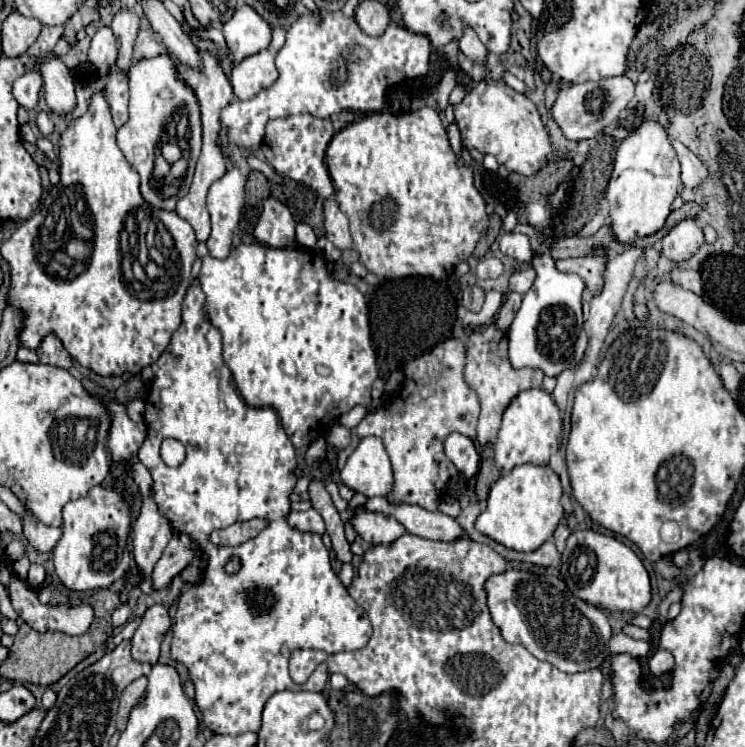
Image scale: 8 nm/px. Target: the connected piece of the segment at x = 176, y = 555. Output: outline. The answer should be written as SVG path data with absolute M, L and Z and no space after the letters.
M177 533L165 547L161 559L153 569L153 587L163 589L175 575L179 575L195 557L197 545L187 533Z

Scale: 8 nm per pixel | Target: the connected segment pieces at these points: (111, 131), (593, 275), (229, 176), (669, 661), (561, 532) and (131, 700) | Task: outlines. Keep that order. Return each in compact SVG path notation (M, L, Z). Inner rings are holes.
M95 91L87 113L71 121L71 125L67 125L67 129L59 137L59 189L49 189L39 211L23 221L1 247L5 261L11 265L9 303L27 313L25 329L21 331L21 343L29 349L35 349L47 333L55 333L63 341L71 357L99 375L121 375L125 371L139 373L167 349L171 335L181 321L181 301L189 287L189 273L195 261L197 245L195 231L175 211L155 209L153 205L147 205L147 201L143 201L139 193L139 175L131 169L121 149L117 147L115 131L117 129L111 119L107 97ZM123 229L137 229L137 233L155 229L155 233L159 233L157 263L161 269L167 269L167 277L163 275L157 279L157 287L151 289L151 297L137 297L125 281L119 259Z
M605 255L583 257L583 259L559 259L555 261L555 267L559 271L577 273L579 277L583 277L589 293L599 293L603 283L603 271L605 271Z
M237 167L227 169L227 173L217 179L207 195L207 209L211 213L213 231L207 239L209 255L215 259L227 257L231 253L233 231L239 225L241 209L245 203L245 177Z
M657 649L649 657L647 665L649 665L649 671L653 677L663 677L675 669L675 657L671 657L671 653L667 653L667 649Z
M561 521L561 523L557 525L557 529L555 529L555 545L557 545L559 553L563 553L563 549L565 549L565 541L567 541L567 537L569 537L569 533L571 533L571 529L567 527L565 521Z
M139 677L135 679L131 685L125 687L121 701L119 701L119 711L117 711L117 731L123 731L129 719L129 711L139 705L139 701L145 697L145 689L147 689L147 677Z

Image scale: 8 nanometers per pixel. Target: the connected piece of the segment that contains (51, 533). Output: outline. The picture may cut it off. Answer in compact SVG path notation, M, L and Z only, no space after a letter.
M29 511L25 515L25 519L23 519L23 531L25 531L25 539L29 541L29 545L33 545L41 553L53 551L53 547L57 545L59 537L61 537L61 529L43 525Z

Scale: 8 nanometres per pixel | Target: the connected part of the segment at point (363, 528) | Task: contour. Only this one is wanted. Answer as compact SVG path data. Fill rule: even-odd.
M363 505L357 507L351 513L349 523L353 525L353 529L359 533L359 537L371 545L389 545L393 543L399 535L405 533L403 525L399 521L395 521L395 517L391 515L383 515L383 513L371 513L369 509L365 509Z

